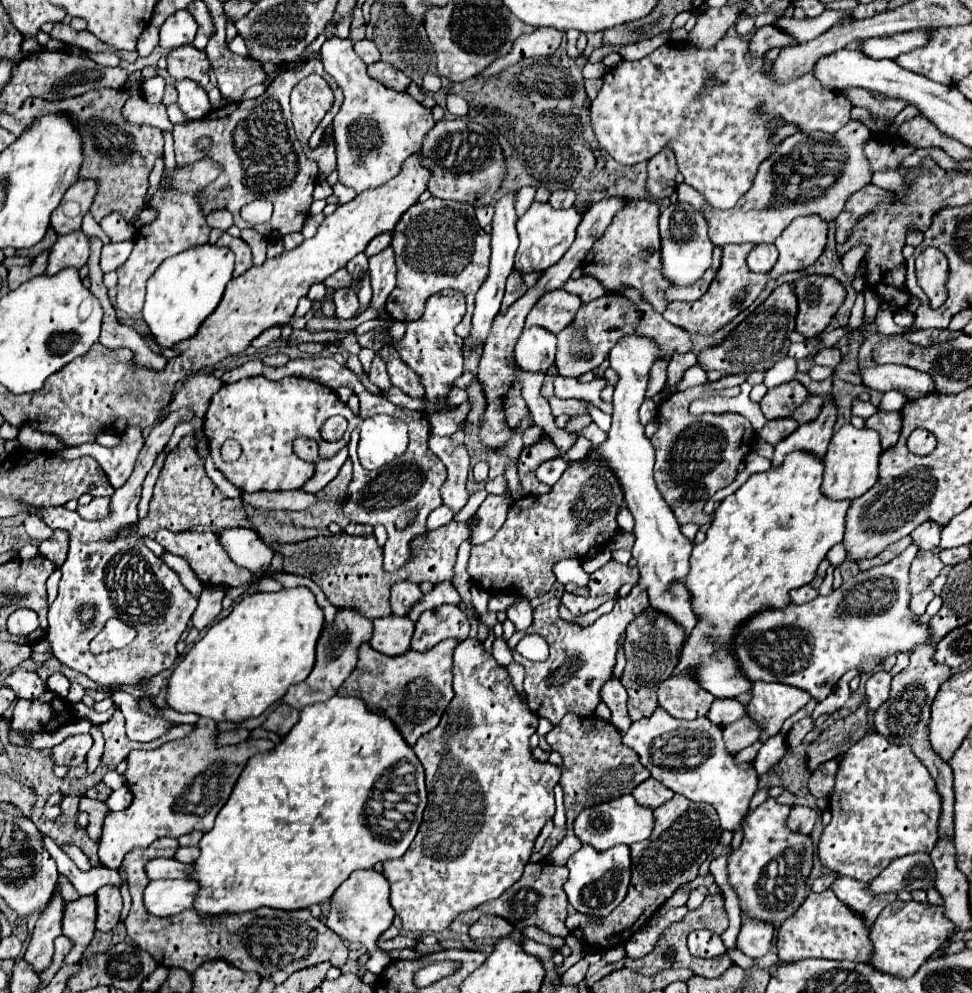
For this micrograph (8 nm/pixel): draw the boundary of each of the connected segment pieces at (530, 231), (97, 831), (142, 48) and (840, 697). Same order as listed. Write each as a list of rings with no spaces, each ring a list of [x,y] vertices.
[[[533,202],[531,208],[517,220],[517,234],[519,234],[519,250],[515,256],[515,268],[521,272],[543,272],[551,268],[561,256],[569,250],[575,240],[575,230],[581,222],[581,212],[577,208],[555,210],[549,204]]]
[[[87,796],[80,798],[79,807],[81,812],[87,811],[90,816],[87,825],[87,832],[89,836],[99,842],[102,834],[102,825],[104,817],[110,812],[104,802],[90,799]]]
[[[151,24],[151,26],[147,26],[147,28],[143,30],[143,34],[139,36],[137,54],[139,54],[139,56],[149,56],[157,44],[159,44],[159,28]]]
[[[851,670],[851,672],[847,672],[847,676],[841,676],[839,684],[835,684],[835,686],[837,686],[837,688],[835,688],[835,692],[831,692],[831,696],[827,696],[827,700],[823,700],[823,702],[819,702],[819,704],[815,706],[813,716],[831,714],[831,712],[839,710],[839,708],[849,700],[849,696],[851,696],[849,682],[851,682],[855,676],[859,676],[859,672],[853,672],[853,670]]]

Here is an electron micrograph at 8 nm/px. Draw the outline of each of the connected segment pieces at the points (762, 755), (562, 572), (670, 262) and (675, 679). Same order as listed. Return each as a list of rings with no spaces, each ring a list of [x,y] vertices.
[[[779,732],[779,734],[775,734],[775,736],[767,738],[765,746],[759,750],[759,754],[757,754],[755,762],[753,762],[753,766],[755,766],[755,770],[757,770],[757,774],[759,774],[759,776],[769,774],[769,772],[771,772],[771,768],[773,768],[773,766],[777,766],[777,764],[779,764],[779,760],[785,756],[785,752],[787,752],[785,736],[787,736],[785,732]]]
[[[561,560],[553,568],[557,582],[561,584],[575,584],[575,586],[585,586],[589,580],[589,574],[583,570],[579,560]]]
[[[685,202],[669,204],[659,218],[659,232],[661,232],[661,274],[673,286],[689,286],[697,282],[703,272],[711,266],[713,244],[707,236],[707,222],[693,206]]]
[[[691,668],[687,672],[679,672],[669,680],[659,684],[659,706],[665,708],[673,718],[693,720],[707,714],[707,708],[715,702],[711,692],[703,692],[695,676],[691,676]]]

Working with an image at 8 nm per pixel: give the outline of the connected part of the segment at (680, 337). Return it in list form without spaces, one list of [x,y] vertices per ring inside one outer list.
[[[607,294],[599,300],[593,300],[589,304],[581,304],[575,322],[565,328],[563,332],[557,334],[557,358],[555,364],[559,368],[561,376],[581,376],[589,370],[595,370],[603,358],[609,354],[609,350],[613,348],[613,344],[625,336],[625,334],[645,334],[645,336],[653,336],[661,346],[663,346],[663,354],[661,358],[669,358],[675,352],[687,352],[691,350],[691,340],[689,340],[689,332],[685,332],[683,328],[673,326],[671,322],[667,322],[659,312],[655,312],[651,308],[651,304],[641,302],[641,304],[633,304],[623,296],[615,296],[615,294]]]

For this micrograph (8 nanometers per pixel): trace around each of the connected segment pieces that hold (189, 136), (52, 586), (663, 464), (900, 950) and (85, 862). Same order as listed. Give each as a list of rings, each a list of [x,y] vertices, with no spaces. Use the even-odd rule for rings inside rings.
[[[309,60],[305,68],[301,70],[283,70],[279,72],[265,94],[253,100],[243,100],[243,102],[231,102],[225,104],[217,110],[211,110],[203,120],[193,120],[185,124],[175,124],[173,126],[173,136],[175,136],[175,156],[179,164],[195,162],[203,156],[211,156],[213,160],[223,164],[221,176],[209,186],[219,192],[217,200],[205,202],[203,210],[205,214],[215,210],[215,208],[227,208],[235,224],[239,228],[249,228],[249,224],[239,216],[239,210],[257,200],[265,198],[273,202],[273,218],[265,224],[257,224],[255,230],[263,234],[265,238],[281,238],[291,232],[301,232],[303,222],[309,214],[309,206],[313,202],[313,188],[315,188],[315,178],[317,178],[317,164],[307,160],[291,126],[290,95],[293,84],[297,80],[309,76],[309,74],[321,74],[329,88],[334,94],[334,103],[324,118],[317,126],[315,134],[309,138],[309,146],[317,146],[325,134],[326,127],[331,124],[333,118],[339,111],[343,101],[343,94],[331,76],[327,76],[323,70],[323,64],[319,60]],[[209,138],[213,140],[209,148],[201,150],[197,146],[197,140]]]
[[[56,569],[53,574],[48,578],[46,582],[47,594],[48,594],[48,604],[51,604],[55,600],[58,594],[58,585],[61,579],[62,572],[60,569]]]
[[[701,386],[675,392],[667,396],[657,408],[659,430],[653,434],[651,444],[655,448],[655,482],[675,512],[679,524],[695,522],[699,526],[711,522],[711,516],[703,512],[707,500],[715,496],[717,490],[729,486],[737,476],[737,466],[743,458],[753,450],[755,430],[751,422],[739,414],[699,414],[693,416],[689,412],[689,404],[695,398],[711,396],[733,396],[731,388],[727,390],[703,390]]]
[[[895,900],[893,904],[887,904],[879,918],[875,920],[871,928],[871,942],[875,946],[875,954],[871,960],[871,966],[875,966],[881,972],[889,972],[895,976],[913,976],[917,968],[943,944],[951,938],[955,932],[955,924],[943,916],[943,906],[933,906],[929,902],[903,902]]]
[[[65,844],[63,845],[62,850],[73,860],[81,871],[86,872],[91,869],[89,859],[77,846]]]

